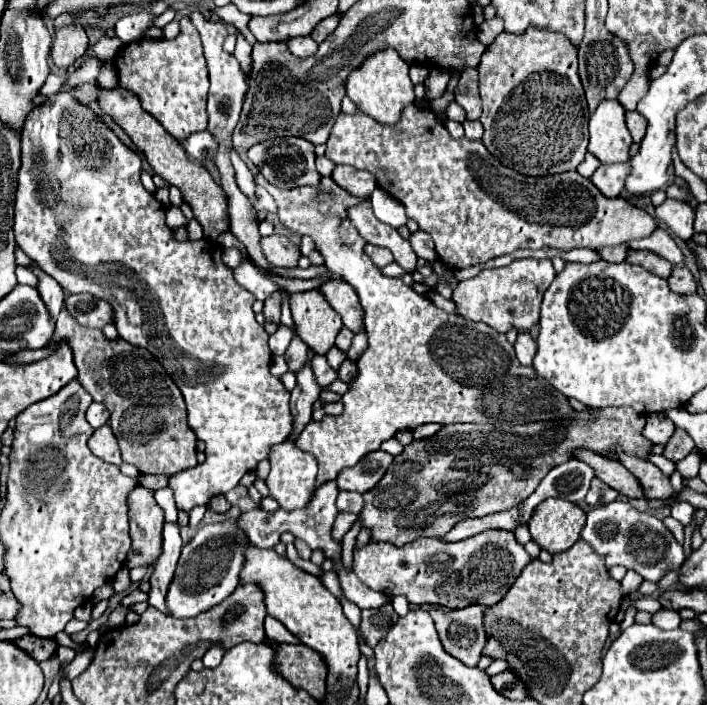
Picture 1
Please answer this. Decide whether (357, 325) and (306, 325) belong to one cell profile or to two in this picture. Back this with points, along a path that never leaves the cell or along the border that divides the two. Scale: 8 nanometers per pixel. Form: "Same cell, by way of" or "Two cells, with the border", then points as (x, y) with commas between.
Two cells, with the border (318, 288), (329, 301), (329, 304), (339, 313), (344, 325)

